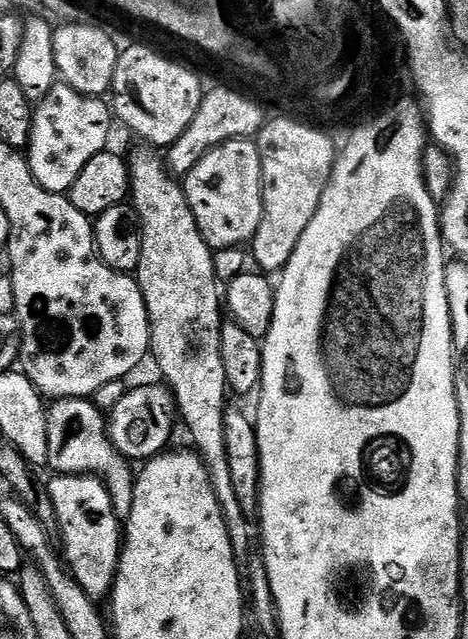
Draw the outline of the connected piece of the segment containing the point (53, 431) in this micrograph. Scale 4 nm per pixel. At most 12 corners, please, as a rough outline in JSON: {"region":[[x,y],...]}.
{"region":[[54,400],[48,468],[105,484],[118,518],[135,499],[135,469],[111,443],[92,400]]}

